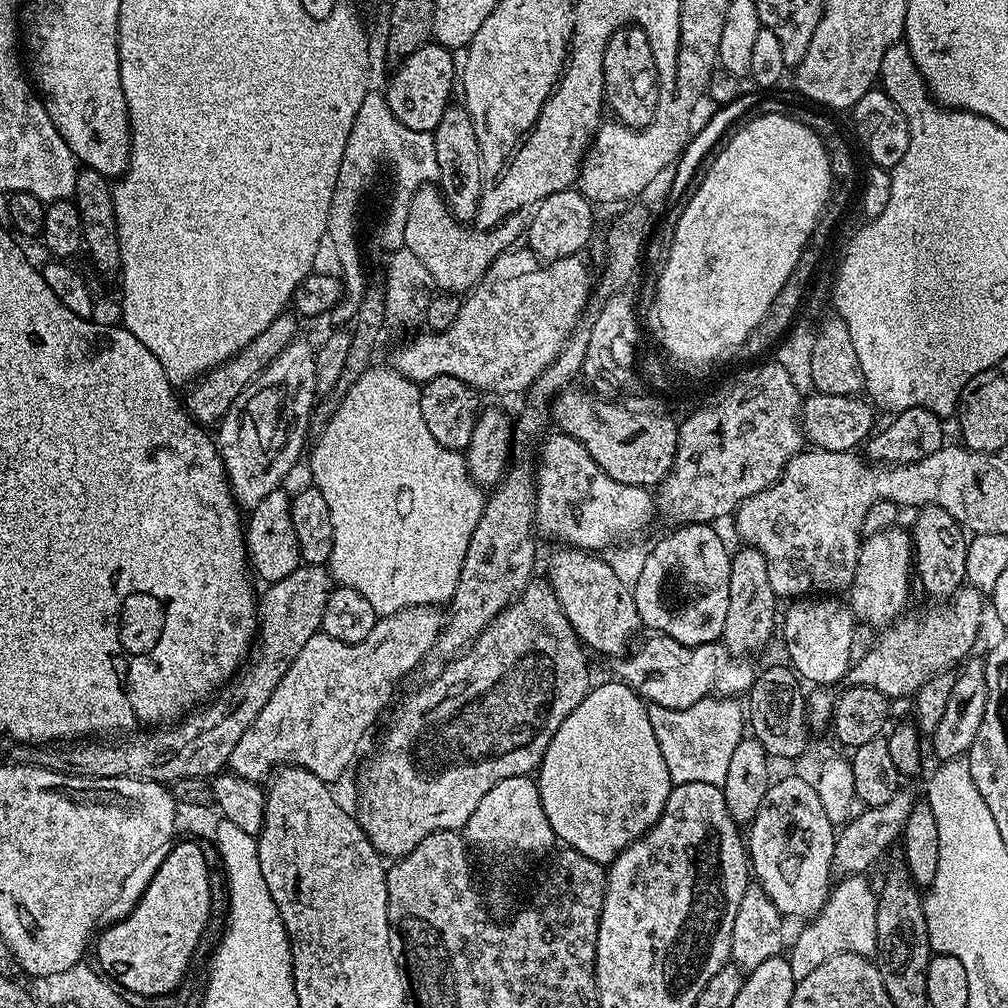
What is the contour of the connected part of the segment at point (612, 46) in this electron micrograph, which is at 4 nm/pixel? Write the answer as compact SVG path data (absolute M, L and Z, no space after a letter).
M628 26L619 28L608 40L602 58L604 71L604 102L617 121L632 129L647 127L655 117L658 106L660 75L656 69L650 38L640 28Z

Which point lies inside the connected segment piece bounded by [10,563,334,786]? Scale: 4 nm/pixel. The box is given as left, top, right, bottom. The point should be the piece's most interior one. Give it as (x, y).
(200, 745)

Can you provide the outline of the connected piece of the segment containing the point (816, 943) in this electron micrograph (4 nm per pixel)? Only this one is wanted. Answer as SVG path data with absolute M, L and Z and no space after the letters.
M864 874L845 875L829 891L828 901L822 906L822 910L818 915L811 917L805 923L808 925L797 934L796 941L793 944L791 941L790 951L787 953L787 957L790 962L790 970L794 970L794 978L797 982L802 978L806 978L806 974L810 974L810 970L814 970L817 966L822 966L822 962L826 962L826 958L834 958L834 954L859 952L862 956L869 958L875 957L876 943L878 942L878 902L876 901L878 892L874 884L872 888L871 882L867 880L868 878Z

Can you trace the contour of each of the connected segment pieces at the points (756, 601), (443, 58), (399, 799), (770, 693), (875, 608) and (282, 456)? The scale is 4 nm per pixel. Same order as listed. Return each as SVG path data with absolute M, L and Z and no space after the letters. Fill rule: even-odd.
M740 546L740 549L731 553L730 562L730 602L726 606L726 626L722 644L729 648L731 655L736 658L751 657L751 652L756 652L772 636L772 631L778 628L778 608L776 603L778 597L776 591L770 586L770 574L766 574L766 558L757 548L751 546Z
M429 42L395 67L396 73L389 78L388 88L383 89L384 101L390 106L394 118L398 118L402 126L410 126L410 130L435 132L438 122L442 122L442 114L446 114L450 106L451 100L448 99L452 96L452 87L458 84L458 63L452 52L441 44Z
M533 582L526 585L520 595L496 615L494 622L490 622L490 626L486 626L486 630L482 630L482 634L467 650L461 652L442 671L424 682L428 684L422 685L397 710L392 725L385 730L384 737L380 740L380 749L369 758L368 765L360 772L360 812L358 811L360 828L367 834L369 842L375 846L381 857L399 858L410 854L410 850L414 850L414 846L418 846L418 842L422 842L422 838L426 838L426 834L434 834L443 828L463 829L470 814L474 814L474 806L478 806L478 802L482 802L482 798L486 795L486 790L490 790L490 786L502 782L502 778L514 778L535 773L540 767L540 759L546 754L558 726L562 726L562 722L566 722L568 715L576 709L578 702L582 702L582 698L586 698L586 694L590 690L587 655L589 656L589 653L577 638L576 631L570 626L564 608L558 602L554 590L547 582L540 582L540 584Z
M787 663L772 664L769 668L760 668L756 680L746 693L746 720L750 725L751 735L768 751L769 756L777 755L792 760L798 759L809 751L808 736L810 729L808 725L808 712L805 704L806 692L802 687L802 681L795 671Z
M893 526L882 530L878 534L867 537L861 543L858 562L856 563L856 573L852 579L850 589L850 607L853 616L861 625L869 624L877 630L884 630L889 625L895 623L905 611L904 603L908 600L908 579L914 576L913 541L907 531L900 529L900 526Z
M297 338L278 354L254 382L246 385L231 403L217 425L216 441L232 495L241 507L250 510L266 498L271 490L281 487L297 467L306 436L310 434L312 409L315 408L317 398L315 347L310 346L303 338Z

